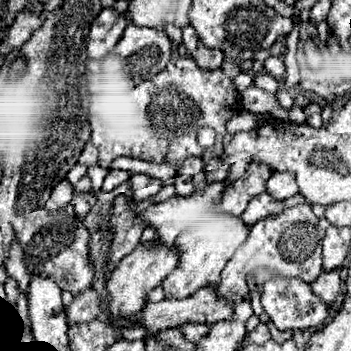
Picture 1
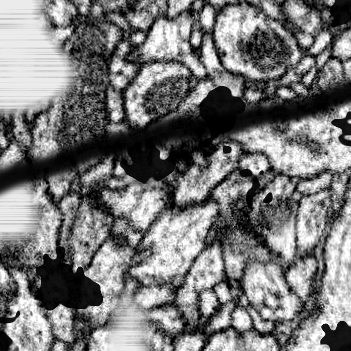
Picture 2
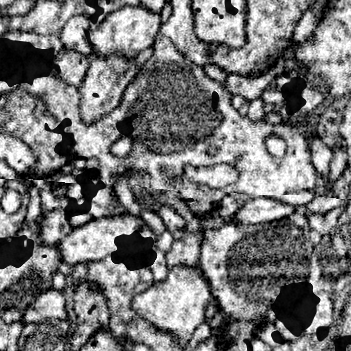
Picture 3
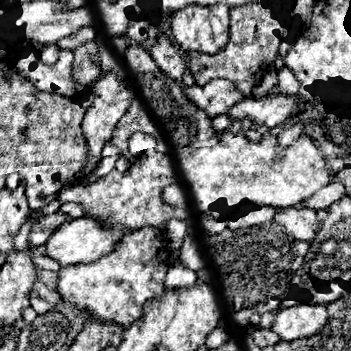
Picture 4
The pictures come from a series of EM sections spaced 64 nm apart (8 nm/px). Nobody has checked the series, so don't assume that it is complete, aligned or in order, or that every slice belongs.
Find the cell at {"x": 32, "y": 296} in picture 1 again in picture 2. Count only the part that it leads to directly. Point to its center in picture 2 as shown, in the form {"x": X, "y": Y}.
{"x": 28, "y": 333}

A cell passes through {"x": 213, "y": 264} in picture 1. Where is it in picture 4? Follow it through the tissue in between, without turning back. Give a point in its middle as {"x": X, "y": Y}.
{"x": 181, "y": 320}

